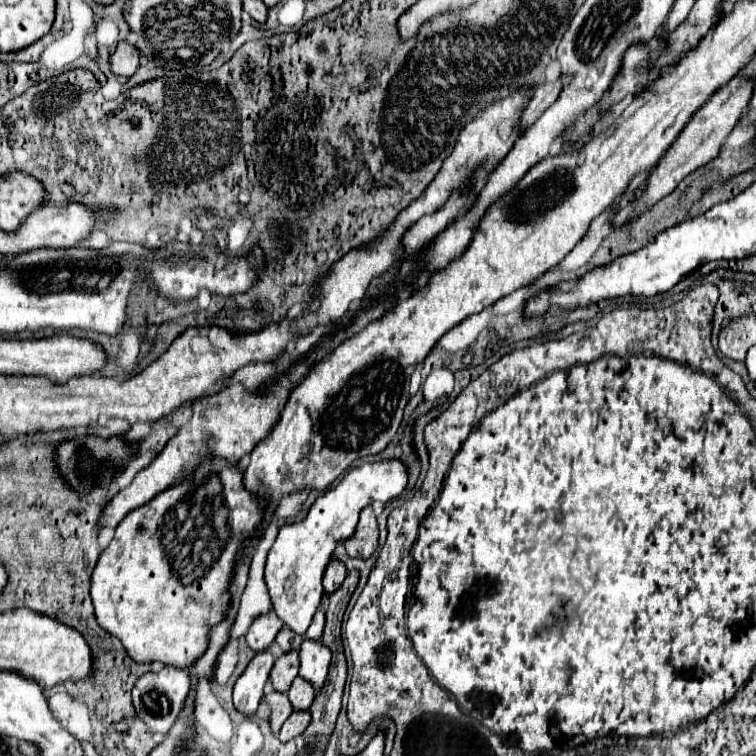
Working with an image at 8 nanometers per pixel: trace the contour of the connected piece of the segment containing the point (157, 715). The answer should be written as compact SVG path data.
M162 667L158 673L144 673L134 689L132 689L132 703L136 709L136 715L146 721L146 725L154 731L154 733L168 733L172 723L176 721L182 703L186 699L190 691L190 673L188 669L180 669L180 667Z

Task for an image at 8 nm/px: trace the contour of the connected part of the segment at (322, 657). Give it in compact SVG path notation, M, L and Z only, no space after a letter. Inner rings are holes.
M304 639L300 645L300 677L310 681L316 691L322 687L328 675L328 665L330 665L330 649L316 639Z

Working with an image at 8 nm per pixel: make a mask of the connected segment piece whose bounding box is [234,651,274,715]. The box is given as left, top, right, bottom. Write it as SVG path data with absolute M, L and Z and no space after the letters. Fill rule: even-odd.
M268 651L258 653L246 671L238 677L234 685L234 707L244 715L254 715L258 709L258 703L262 699L262 689L268 679L268 673L272 669L272 655Z

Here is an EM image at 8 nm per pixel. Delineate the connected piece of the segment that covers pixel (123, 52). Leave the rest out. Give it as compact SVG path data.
M120 41L112 55L112 71L122 77L130 77L140 67L140 49L128 41Z

